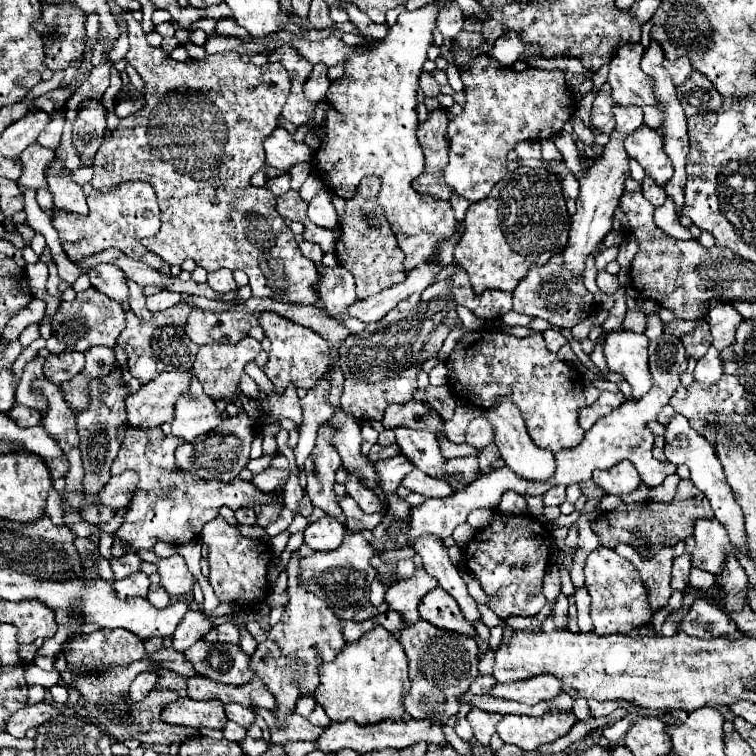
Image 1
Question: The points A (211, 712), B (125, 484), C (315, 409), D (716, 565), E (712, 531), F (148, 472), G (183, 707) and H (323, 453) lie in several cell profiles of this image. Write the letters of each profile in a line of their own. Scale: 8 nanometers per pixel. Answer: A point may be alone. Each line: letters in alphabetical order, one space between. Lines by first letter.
A G
B
C
D E
F
H

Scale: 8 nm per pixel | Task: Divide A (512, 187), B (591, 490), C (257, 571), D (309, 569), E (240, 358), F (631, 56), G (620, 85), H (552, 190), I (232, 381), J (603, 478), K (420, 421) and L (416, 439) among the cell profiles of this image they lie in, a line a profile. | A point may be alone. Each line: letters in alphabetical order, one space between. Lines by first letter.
A H
B
C
D
E I
F G
J
K
L

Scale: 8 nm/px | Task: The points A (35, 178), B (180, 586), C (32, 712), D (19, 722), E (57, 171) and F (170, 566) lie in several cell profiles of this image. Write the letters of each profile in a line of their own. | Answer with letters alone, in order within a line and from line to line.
A
B F
C D
E

